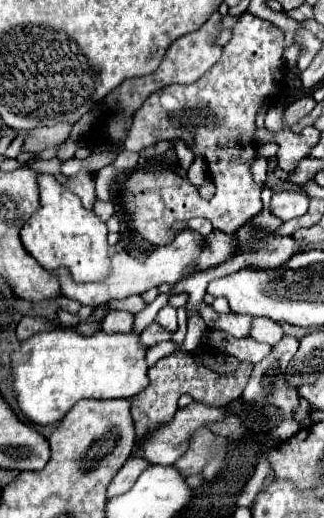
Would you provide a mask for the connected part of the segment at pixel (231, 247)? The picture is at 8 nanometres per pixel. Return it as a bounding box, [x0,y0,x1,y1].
[52,230,238,308]

